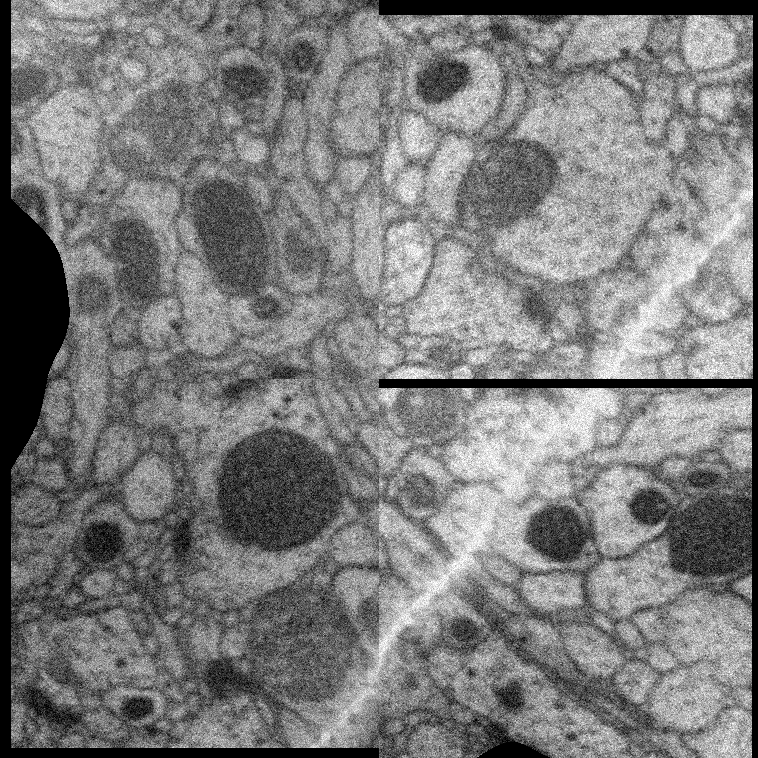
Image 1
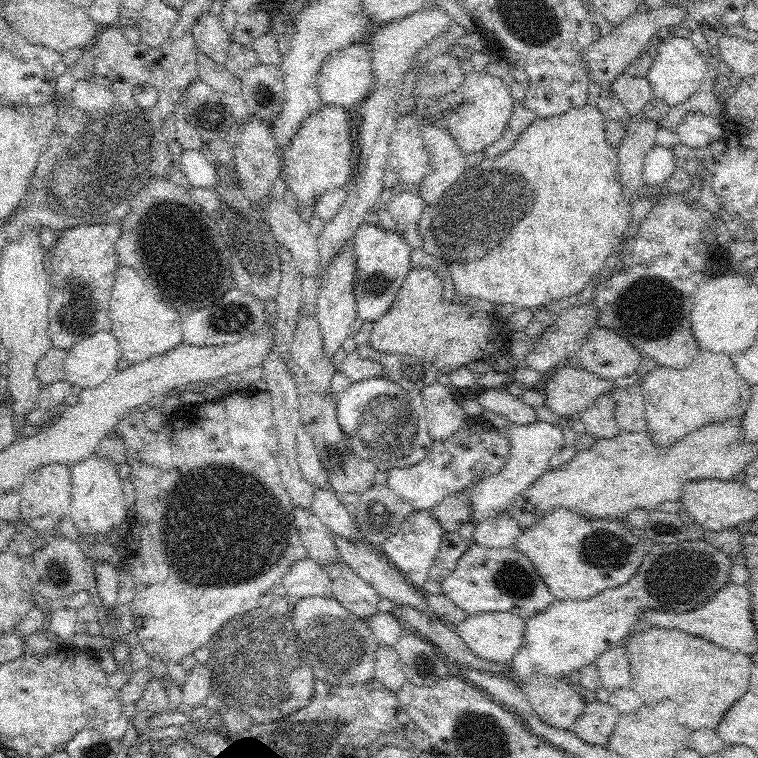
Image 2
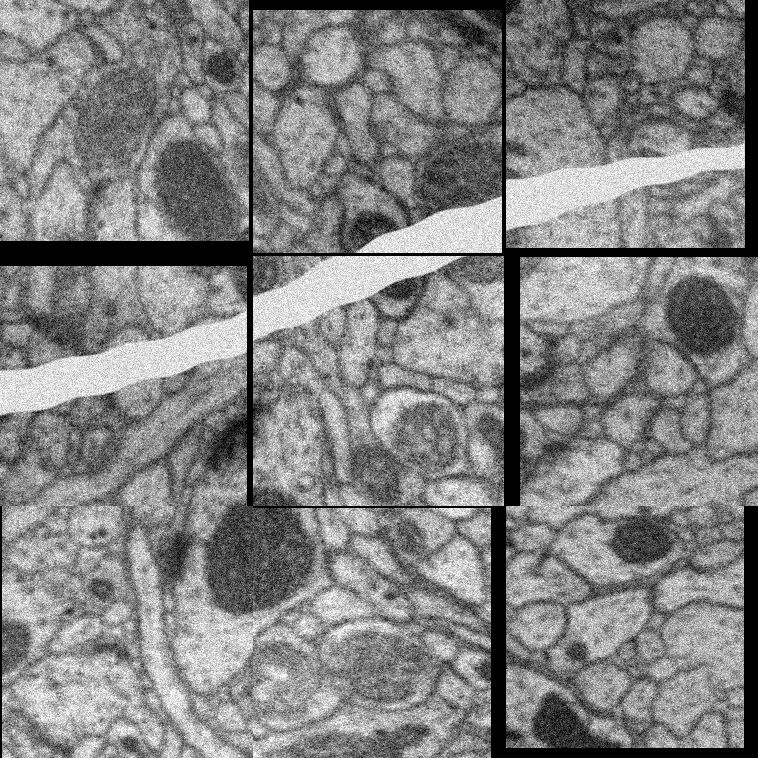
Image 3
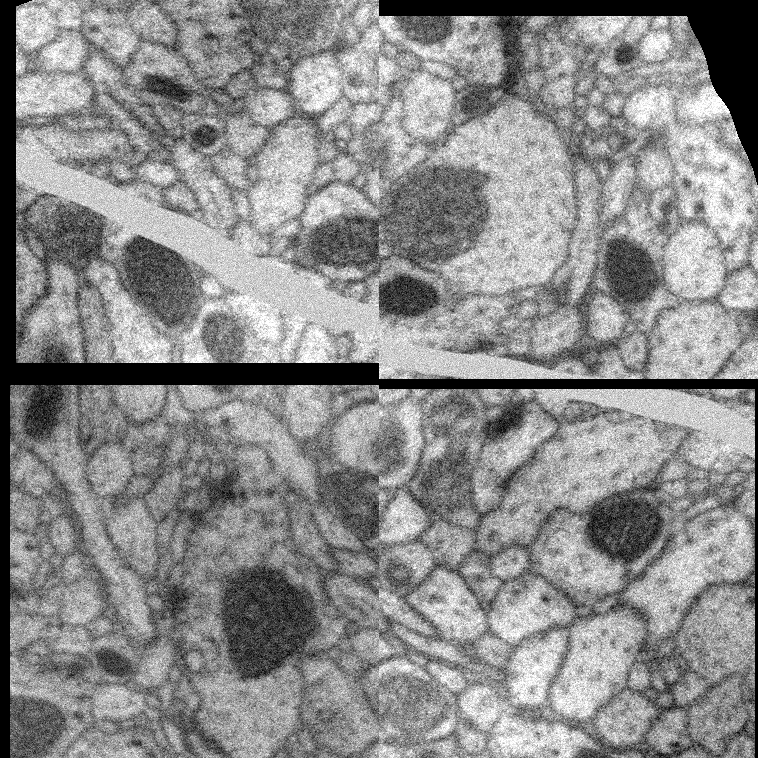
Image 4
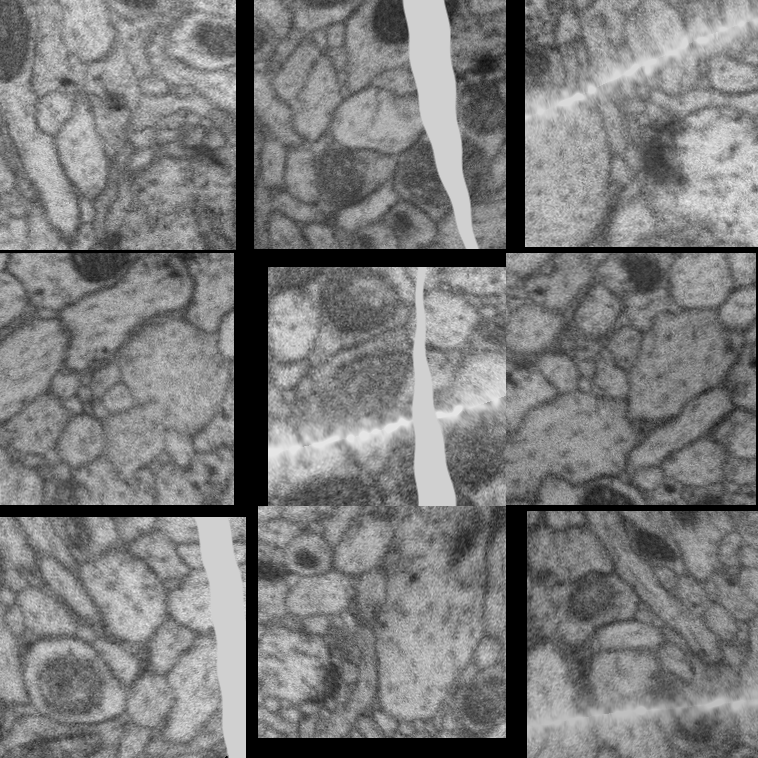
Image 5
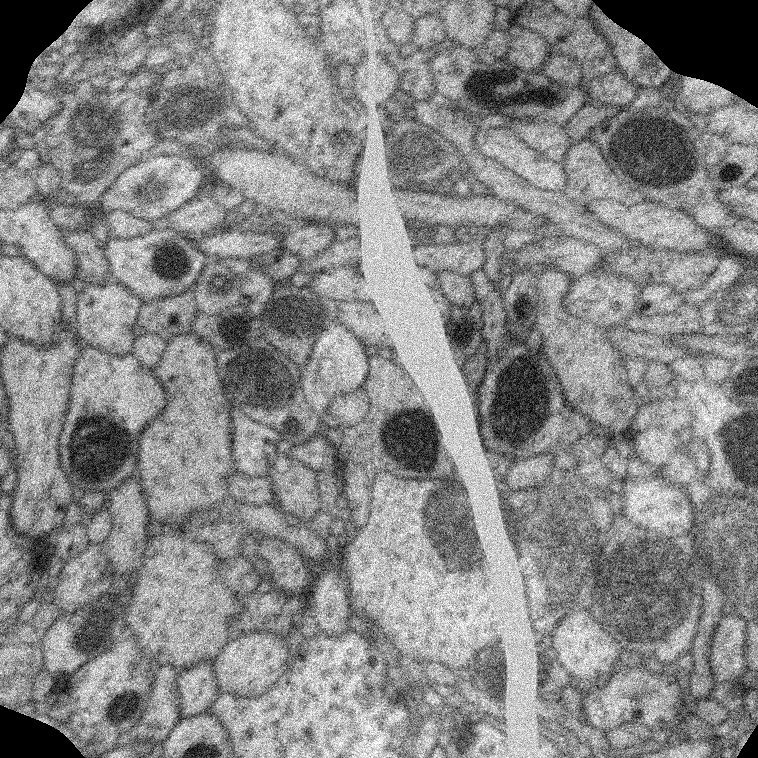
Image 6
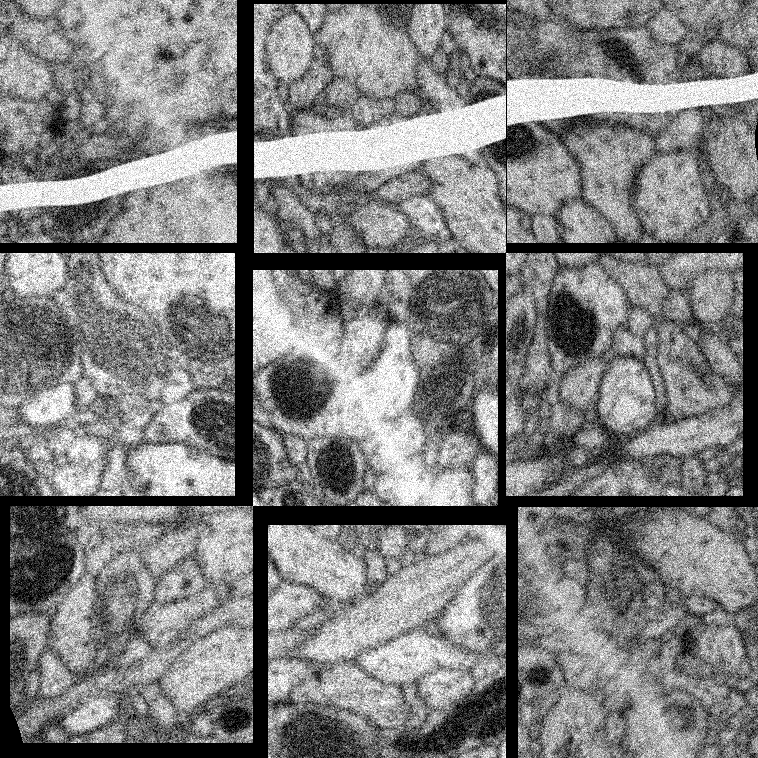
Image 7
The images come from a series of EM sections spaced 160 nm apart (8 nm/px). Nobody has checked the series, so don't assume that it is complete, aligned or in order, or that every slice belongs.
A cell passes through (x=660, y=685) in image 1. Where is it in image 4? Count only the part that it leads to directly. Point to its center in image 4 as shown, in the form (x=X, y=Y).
(x=714, y=721)

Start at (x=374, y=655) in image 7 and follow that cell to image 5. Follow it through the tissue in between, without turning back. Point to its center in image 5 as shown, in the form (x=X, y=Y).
(x=80, y=146)

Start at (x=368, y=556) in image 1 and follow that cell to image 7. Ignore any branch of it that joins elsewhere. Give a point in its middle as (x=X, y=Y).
(x=581, y=387)

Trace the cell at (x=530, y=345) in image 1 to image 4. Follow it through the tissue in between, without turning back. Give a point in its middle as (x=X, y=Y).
(x=407, y=313)

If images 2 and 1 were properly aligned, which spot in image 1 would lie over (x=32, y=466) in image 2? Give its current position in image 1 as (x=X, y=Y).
(x=95, y=442)

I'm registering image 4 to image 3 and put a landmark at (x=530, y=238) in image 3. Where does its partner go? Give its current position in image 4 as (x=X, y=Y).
(x=501, y=210)

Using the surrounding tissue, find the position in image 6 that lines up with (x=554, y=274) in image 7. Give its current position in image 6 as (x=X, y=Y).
(x=150, y=291)

